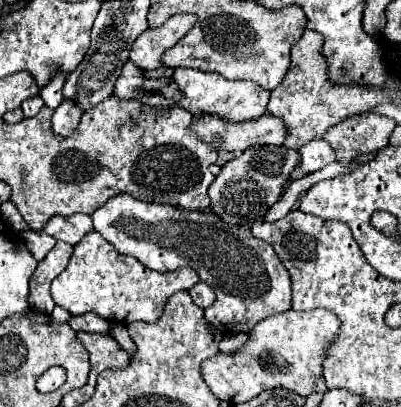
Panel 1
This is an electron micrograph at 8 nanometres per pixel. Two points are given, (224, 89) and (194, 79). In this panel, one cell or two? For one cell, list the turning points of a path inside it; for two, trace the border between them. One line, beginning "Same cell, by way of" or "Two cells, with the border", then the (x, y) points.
Same cell, by way of (209, 83)

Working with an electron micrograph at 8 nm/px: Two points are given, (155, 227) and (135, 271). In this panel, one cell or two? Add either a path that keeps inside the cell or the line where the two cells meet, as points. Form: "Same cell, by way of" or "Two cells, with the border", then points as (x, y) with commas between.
Two cells, with the border (94, 231), (101, 233), (101, 236), (106, 241), (109, 241), (121, 254), (134, 256), (151, 270), (165, 273), (188, 268), (196, 271)

